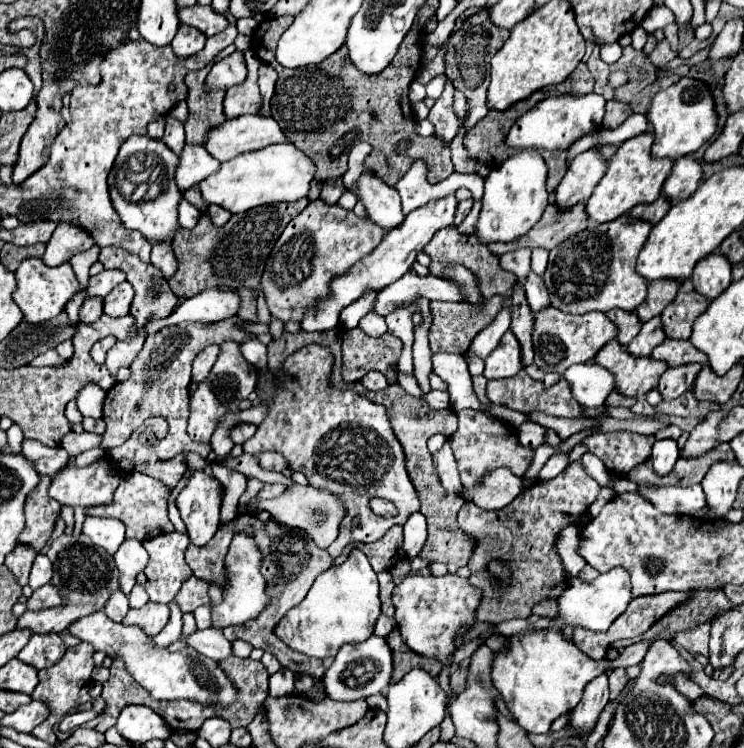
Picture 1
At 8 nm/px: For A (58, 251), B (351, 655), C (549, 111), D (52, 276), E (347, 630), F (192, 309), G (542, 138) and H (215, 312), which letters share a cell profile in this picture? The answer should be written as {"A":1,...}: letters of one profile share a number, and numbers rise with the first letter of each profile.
{"A":1,"B":2,"C":3,"D":4,"E":5,"F":6,"G":3,"H":6}

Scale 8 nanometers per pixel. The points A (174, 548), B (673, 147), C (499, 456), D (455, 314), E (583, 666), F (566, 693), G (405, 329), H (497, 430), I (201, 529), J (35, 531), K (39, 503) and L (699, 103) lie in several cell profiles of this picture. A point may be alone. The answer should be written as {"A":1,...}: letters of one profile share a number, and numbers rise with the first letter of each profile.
{"A":1,"B":2,"C":3,"D":4,"E":5,"F":5,"G":6,"H":3,"I":7,"J":8,"K":8,"L":2}

